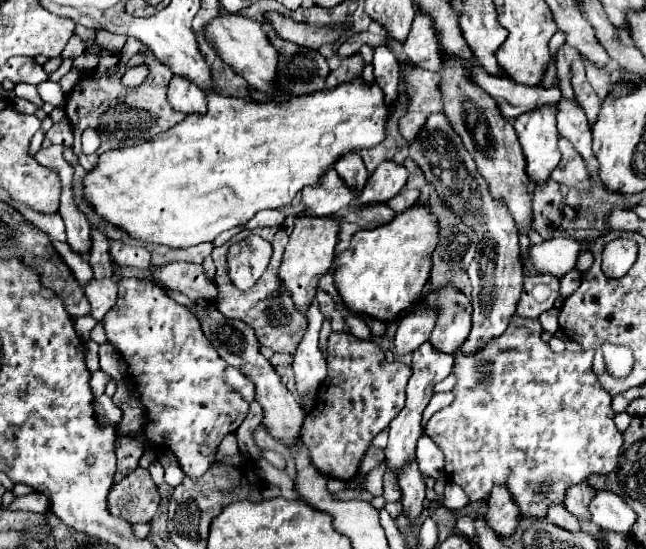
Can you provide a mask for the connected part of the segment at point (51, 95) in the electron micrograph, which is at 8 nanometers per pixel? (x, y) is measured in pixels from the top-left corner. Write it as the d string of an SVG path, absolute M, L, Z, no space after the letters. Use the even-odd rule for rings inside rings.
M52 82L38 84L38 92L40 92L44 102L48 102L52 106L60 106L60 102L62 102L62 88L60 88L60 84L52 84Z

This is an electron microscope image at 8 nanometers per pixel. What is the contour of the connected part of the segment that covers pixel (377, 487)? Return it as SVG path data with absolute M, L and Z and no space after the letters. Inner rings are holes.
M386 460L380 464L380 466L376 466L368 476L366 476L366 488L368 488L368 492L370 494L374 494L374 496L380 496L382 494L382 476L384 476L384 472L386 472Z

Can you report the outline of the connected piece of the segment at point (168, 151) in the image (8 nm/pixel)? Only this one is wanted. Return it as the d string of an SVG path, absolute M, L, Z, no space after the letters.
M356 78L356 80L348 82L348 84L340 84L338 88L328 90L328 92L314 92L310 96L298 96L298 98L292 98L288 102L270 100L270 102L264 102L264 104L256 104L256 102L250 102L246 98L224 98L224 96L218 96L218 93L213 92L207 95L207 101L208 112L202 118L200 116L186 116L174 128L156 134L152 140L148 140L144 144L108 150L108 152L102 152L98 156L96 166L90 172L86 172L86 176L82 180L82 186L84 186L82 198L94 208L94 212L106 224L112 224L112 226L124 230L130 238L140 240L144 244L164 244L164 246L174 248L174 250L184 250L184 248L190 248L194 244L212 242L220 232L230 230L234 226L246 224L260 210L282 208L284 204L290 204L292 198L304 186L316 184L320 180L322 172L326 172L338 160L338 156L342 156L346 152L354 152L354 150L358 152L360 148L372 148L372 146L380 144L384 140L384 124L386 124L386 120L388 120L388 116L392 112L392 108L386 108L386 102L382 100L382 90L376 84L372 88L368 88L362 78Z

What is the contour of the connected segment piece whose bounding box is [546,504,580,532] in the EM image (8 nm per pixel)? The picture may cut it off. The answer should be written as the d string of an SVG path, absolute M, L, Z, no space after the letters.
M554 504L554 508L548 512L546 520L548 520L550 524L562 528L562 530L580 532L580 524L578 524L578 520L576 520L576 518L570 518L570 512L566 512L566 506L560 506L560 504L556 506L556 504Z

